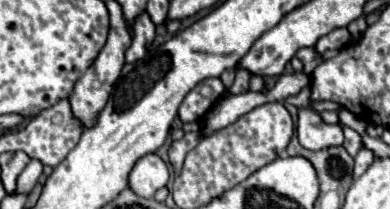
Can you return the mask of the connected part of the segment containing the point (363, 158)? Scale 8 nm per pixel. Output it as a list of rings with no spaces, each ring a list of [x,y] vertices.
[[[362,148],[360,152],[358,152],[358,156],[356,156],[356,166],[354,166],[354,178],[358,178],[358,176],[362,176],[364,172],[366,172],[366,168],[372,164],[372,160],[374,160],[374,154],[368,150],[368,148]]]

